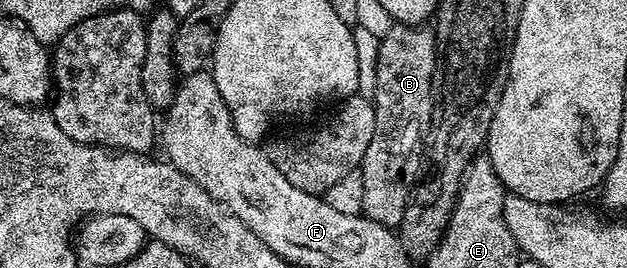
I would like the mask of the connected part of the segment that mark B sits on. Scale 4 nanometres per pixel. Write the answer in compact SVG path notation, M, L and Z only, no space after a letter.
M401 23L391 24L390 29L377 42L378 70L374 73L374 114L376 131L360 166L362 171L362 213L368 220L387 227L396 227L404 219L404 211L411 204L410 188L422 169L422 132L429 130L434 116L434 87L438 71L438 42L430 27L417 27Z

